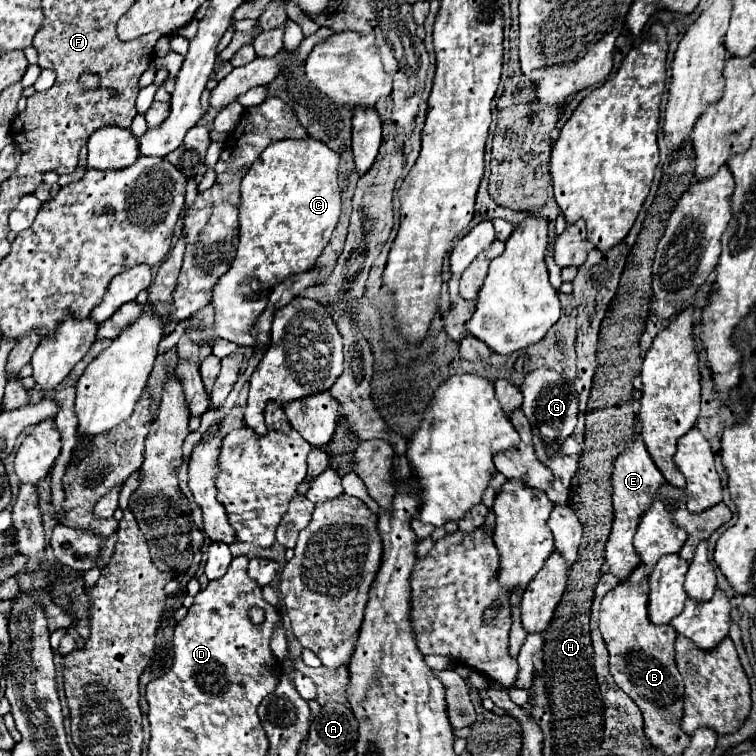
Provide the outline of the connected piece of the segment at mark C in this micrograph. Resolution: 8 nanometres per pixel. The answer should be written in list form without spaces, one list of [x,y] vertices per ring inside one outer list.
[[[279,140],[261,152],[261,156],[253,162],[249,172],[241,182],[241,204],[239,204],[239,226],[241,238],[237,256],[227,274],[221,276],[217,288],[213,290],[211,304],[217,312],[217,336],[237,346],[255,346],[257,340],[251,336],[251,328],[255,326],[259,314],[265,310],[269,292],[279,282],[285,282],[293,274],[307,272],[313,268],[321,252],[331,240],[331,234],[341,216],[341,190],[337,184],[337,154],[321,144],[319,140]]]

